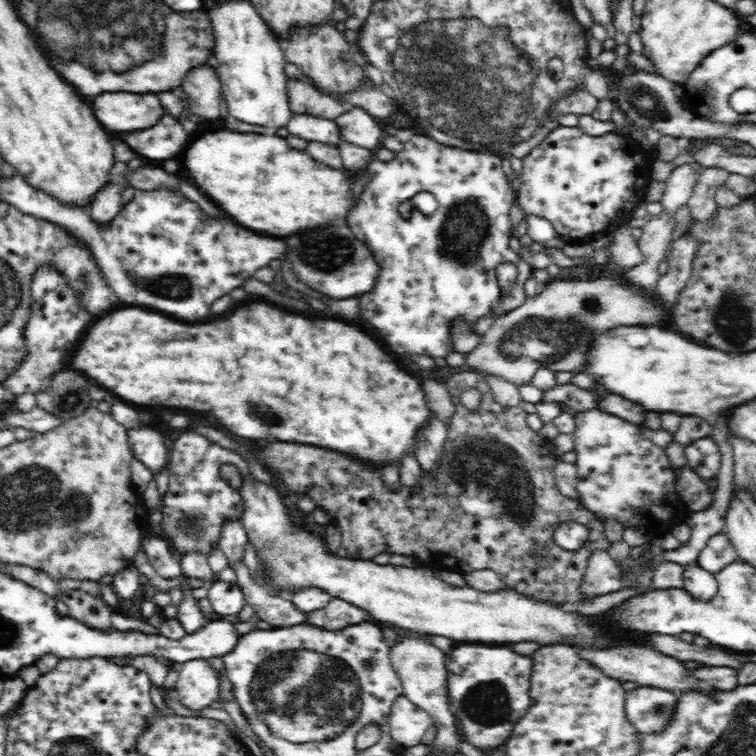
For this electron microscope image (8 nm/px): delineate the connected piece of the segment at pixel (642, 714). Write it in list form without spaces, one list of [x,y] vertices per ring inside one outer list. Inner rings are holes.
[[[639,686],[626,692],[628,721],[642,735],[661,734],[674,719],[678,701],[679,696],[671,691]]]

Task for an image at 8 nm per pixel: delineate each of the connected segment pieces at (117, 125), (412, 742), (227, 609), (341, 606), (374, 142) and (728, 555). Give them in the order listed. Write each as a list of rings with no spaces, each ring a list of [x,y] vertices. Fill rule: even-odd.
[[[100,94],[94,98],[92,108],[100,124],[108,130],[144,130],[154,126],[166,114],[166,108],[154,94]]]
[[[404,695],[400,696],[388,716],[390,737],[402,748],[413,747],[420,744],[422,736],[435,725],[433,719],[424,709],[416,706]]]
[[[214,580],[208,588],[207,599],[212,609],[225,619],[235,619],[246,604],[243,590],[237,585],[222,580]]]
[[[332,597],[327,605],[309,612],[304,623],[323,626],[325,629],[341,629],[345,625],[360,624],[368,620],[372,620],[370,613],[359,605]]]
[[[354,107],[335,118],[342,141],[372,150],[382,143],[382,130],[371,114],[362,107]]]
[[[720,531],[712,536],[697,556],[696,563],[705,571],[716,574],[727,564],[739,559],[730,539]]]

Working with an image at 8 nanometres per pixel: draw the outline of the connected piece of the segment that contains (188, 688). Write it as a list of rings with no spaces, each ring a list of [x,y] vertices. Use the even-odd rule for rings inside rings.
[[[197,658],[185,661],[176,682],[176,689],[183,705],[192,710],[216,705],[220,689],[219,673],[208,660]]]

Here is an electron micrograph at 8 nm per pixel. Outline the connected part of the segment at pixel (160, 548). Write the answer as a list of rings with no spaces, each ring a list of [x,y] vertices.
[[[160,536],[146,537],[141,541],[140,549],[148,555],[148,561],[156,572],[164,578],[176,578],[183,574],[181,569],[181,554],[166,539]]]

